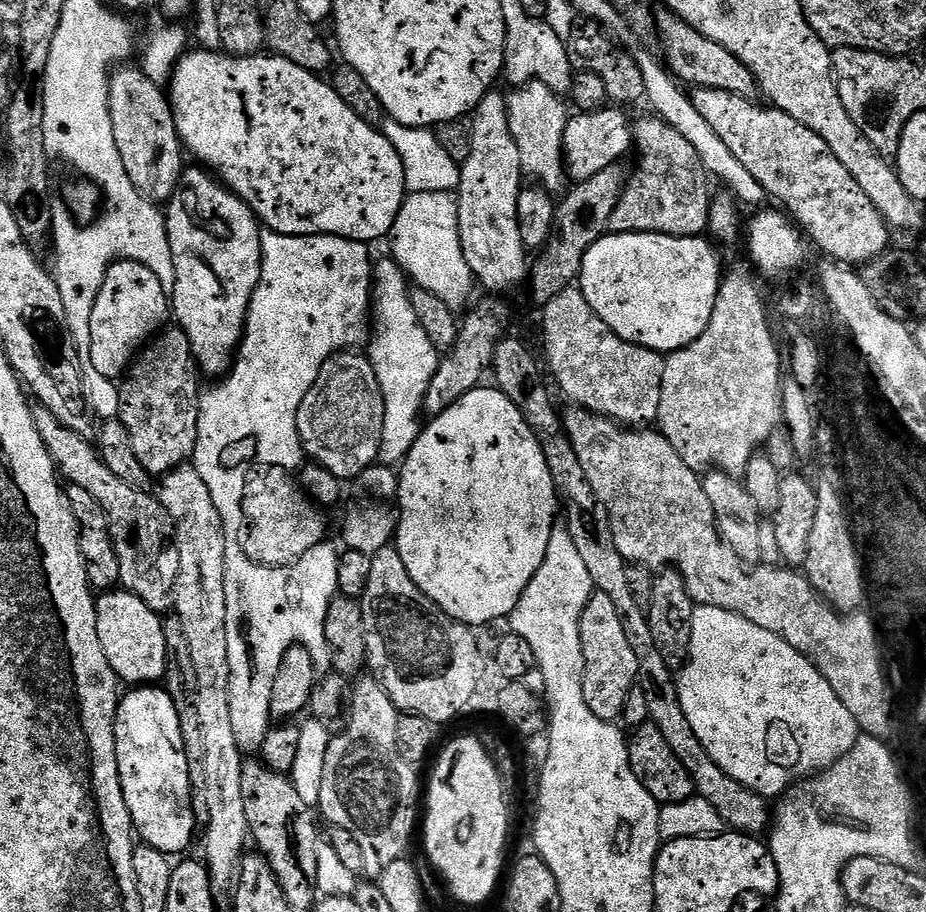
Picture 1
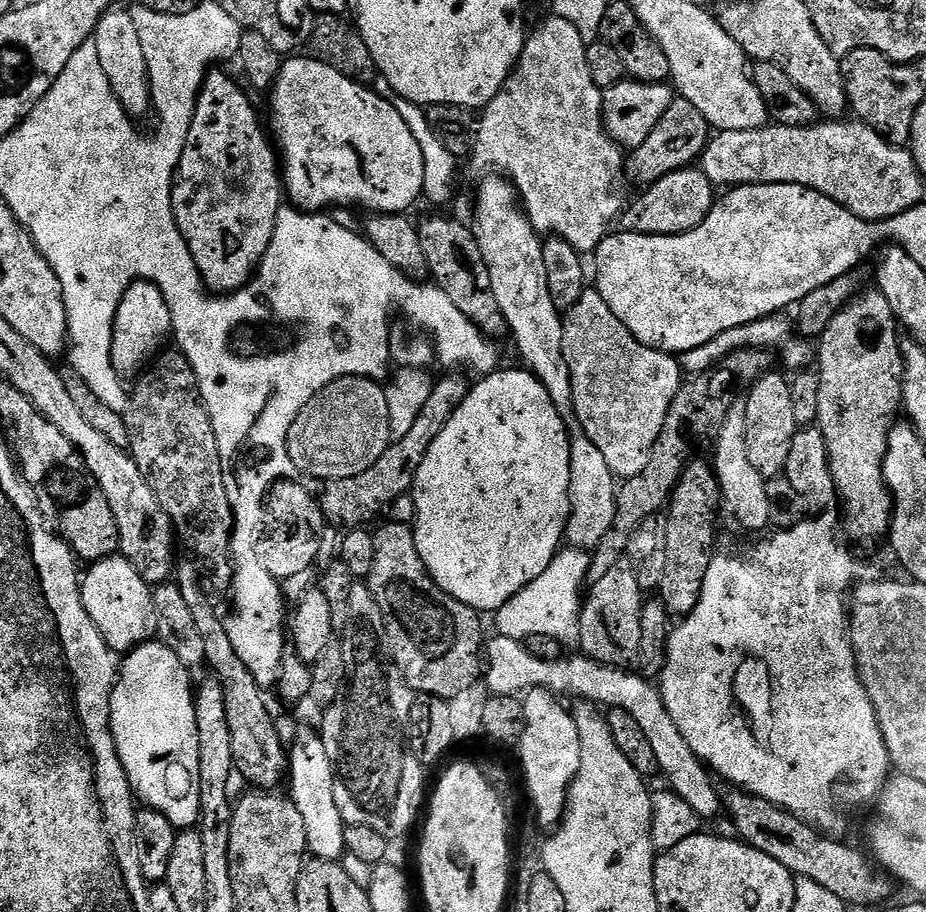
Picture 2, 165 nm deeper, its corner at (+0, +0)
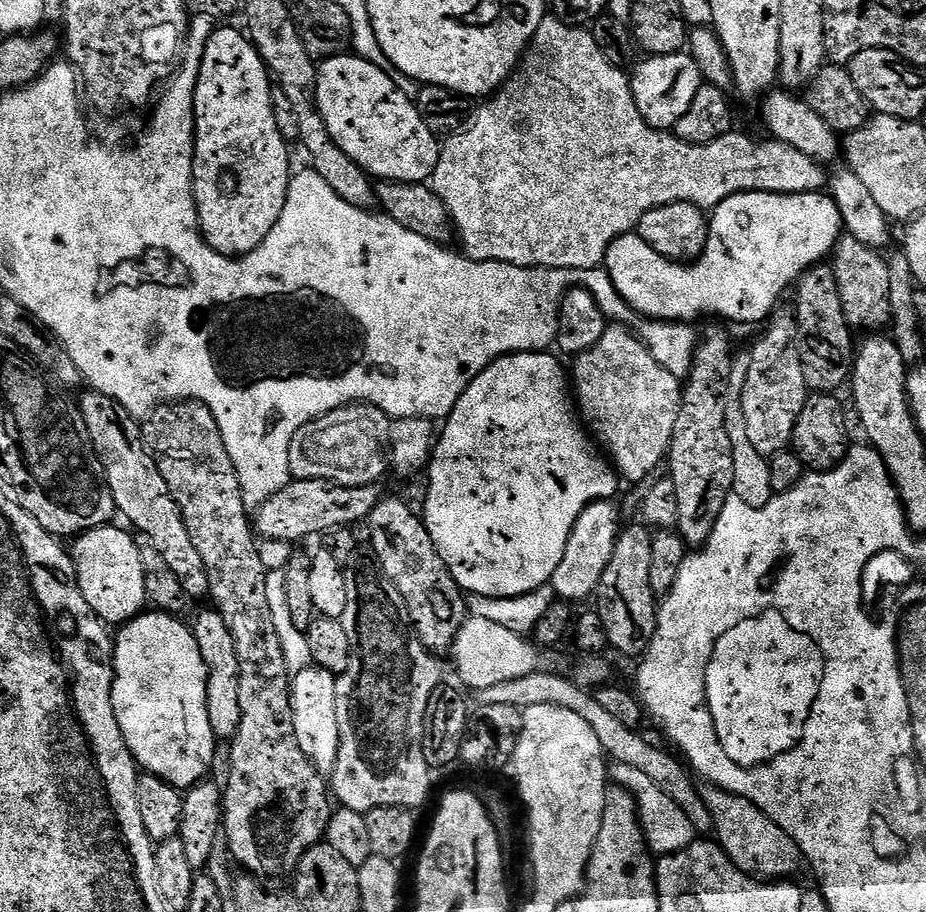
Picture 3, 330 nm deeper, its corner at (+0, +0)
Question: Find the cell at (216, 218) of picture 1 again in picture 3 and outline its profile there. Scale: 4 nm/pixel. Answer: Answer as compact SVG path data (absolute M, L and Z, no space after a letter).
M228 26L217 27L206 42L197 88L194 90L196 141L192 193L198 210L200 233L204 235L205 242L218 254L239 258L250 255L255 248L262 246L266 234L274 230L274 222L278 222L282 206L286 206L288 183L292 181L294 167L288 161L289 141L278 134L278 122L274 122L274 84L264 59L239 27L224 27Z

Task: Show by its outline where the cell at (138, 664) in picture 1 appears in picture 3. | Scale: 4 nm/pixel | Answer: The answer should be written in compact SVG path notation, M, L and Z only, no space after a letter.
M117 526L95 528L75 537L70 555L76 565L76 580L80 583L82 598L90 610L105 625L123 626L135 616L141 615L148 604L146 578L142 570L140 547L131 531L123 532Z

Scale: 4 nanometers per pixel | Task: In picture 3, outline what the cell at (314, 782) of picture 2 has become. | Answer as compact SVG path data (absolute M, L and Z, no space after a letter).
M311 666L293 675L290 680L292 697L290 706L292 707L292 717L294 718L294 734L298 738L298 746L302 746L302 754L310 758L310 762L321 774L331 773L338 758L338 710L336 709L336 682L337 677L330 674L330 670L322 670Z

